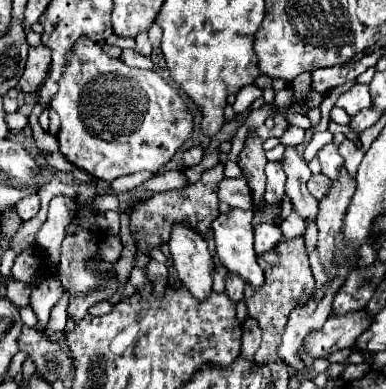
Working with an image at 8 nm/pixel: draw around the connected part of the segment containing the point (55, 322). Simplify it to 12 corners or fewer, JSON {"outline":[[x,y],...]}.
{"outline":[[68,293],[52,309],[50,323],[42,331],[44,337],[64,331]]}

